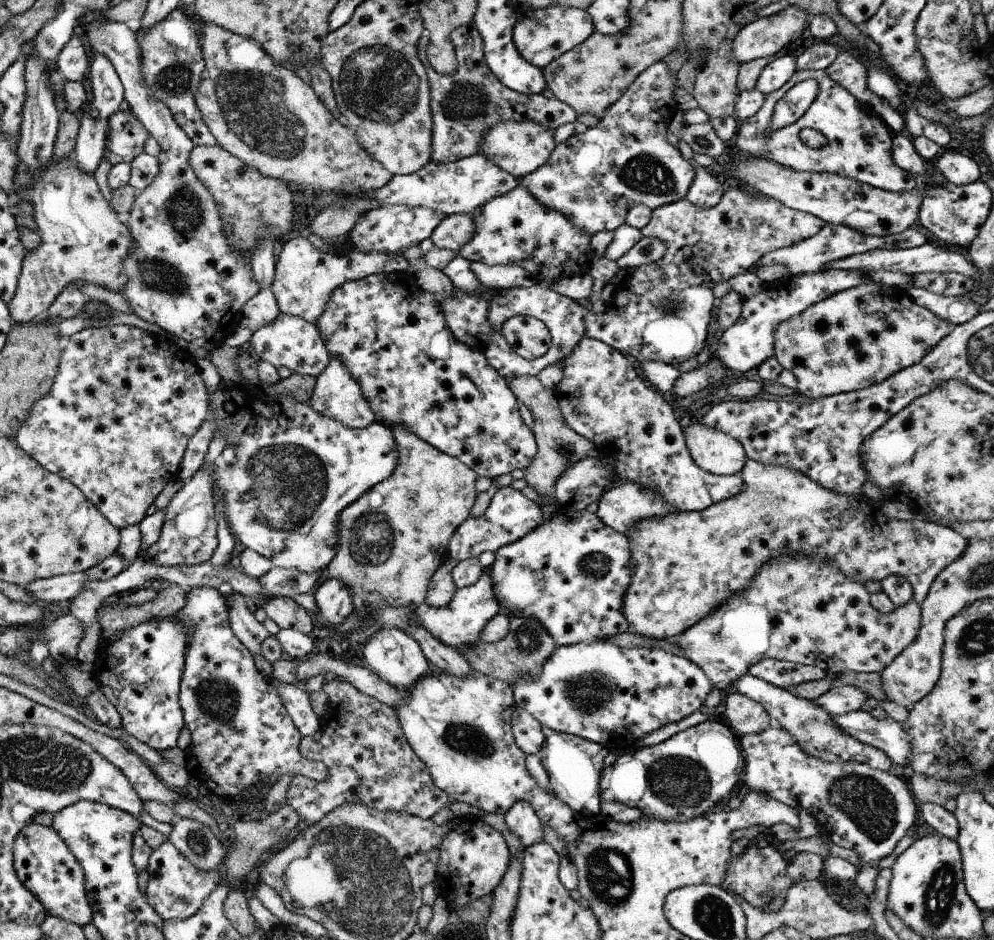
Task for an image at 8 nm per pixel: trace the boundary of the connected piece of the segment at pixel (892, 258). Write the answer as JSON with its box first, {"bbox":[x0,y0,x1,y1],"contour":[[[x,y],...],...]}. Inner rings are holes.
{"bbox":[827,242,978,278],"contour":[[[926,242],[923,246],[910,249],[875,249],[866,253],[859,253],[848,256],[844,259],[831,261],[827,265],[828,269],[845,269],[848,271],[901,271],[910,275],[917,275],[923,272],[957,272],[965,276],[978,278],[978,270],[971,264],[970,260],[958,252],[939,248],[934,244]]]}

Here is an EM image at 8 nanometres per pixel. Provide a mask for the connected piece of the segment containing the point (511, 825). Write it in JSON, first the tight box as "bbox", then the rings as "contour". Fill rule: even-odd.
{"bbox":[504,801,543,847],"contour":[[[529,801],[514,802],[504,816],[508,829],[520,838],[524,847],[543,841],[543,824]]]}

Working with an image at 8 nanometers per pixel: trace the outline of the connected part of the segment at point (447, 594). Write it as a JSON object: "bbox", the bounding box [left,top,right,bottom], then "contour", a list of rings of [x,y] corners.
{"bbox":[424,559,458,609],"contour":[[[448,559],[435,571],[434,577],[430,580],[428,586],[424,606],[438,609],[450,604],[457,590],[451,576],[452,570],[457,564],[458,561]]]}

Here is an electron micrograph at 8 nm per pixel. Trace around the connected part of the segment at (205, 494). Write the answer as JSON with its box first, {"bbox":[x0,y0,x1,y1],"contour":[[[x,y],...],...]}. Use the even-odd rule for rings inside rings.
{"bbox":[142,467,218,567],"contour":[[[213,467],[208,470],[201,468],[195,473],[195,476],[186,481],[185,486],[171,499],[169,506],[165,509],[165,518],[160,534],[160,539],[150,547],[144,547],[142,556],[146,561],[156,565],[166,567],[178,567],[198,565],[210,561],[210,556],[218,544],[216,540],[216,510],[214,510],[213,496]]]}

